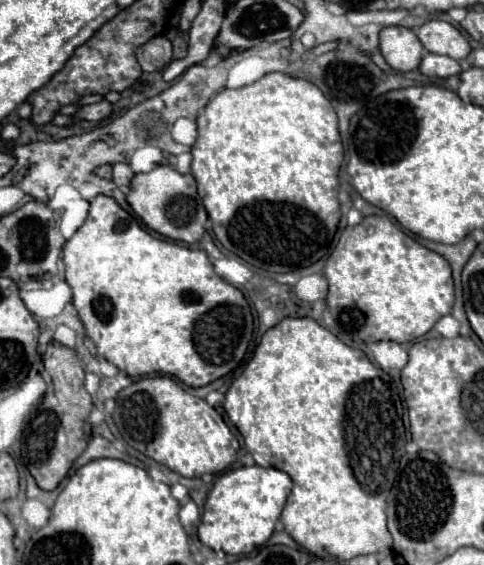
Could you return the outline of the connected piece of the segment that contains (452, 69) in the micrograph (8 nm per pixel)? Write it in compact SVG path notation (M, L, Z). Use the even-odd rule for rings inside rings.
M425 54L419 64L419 70L429 78L447 78L461 72L457 60L441 54Z

